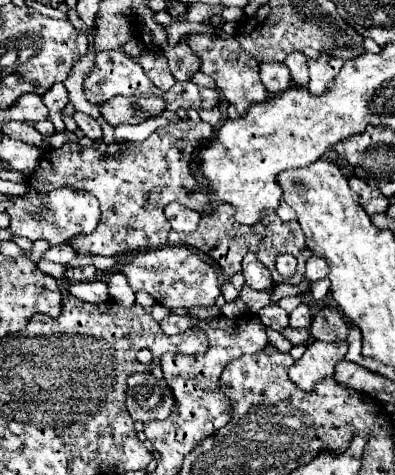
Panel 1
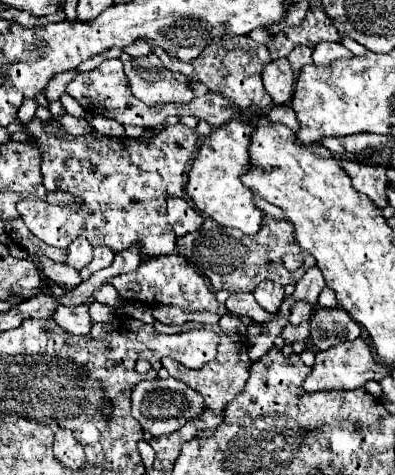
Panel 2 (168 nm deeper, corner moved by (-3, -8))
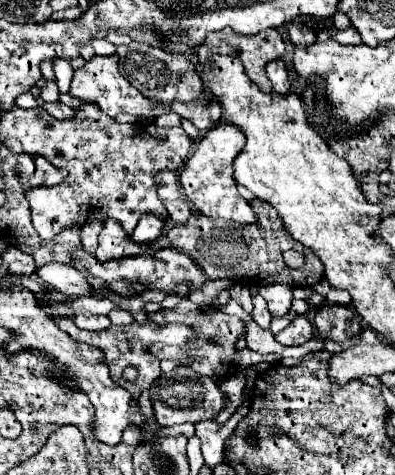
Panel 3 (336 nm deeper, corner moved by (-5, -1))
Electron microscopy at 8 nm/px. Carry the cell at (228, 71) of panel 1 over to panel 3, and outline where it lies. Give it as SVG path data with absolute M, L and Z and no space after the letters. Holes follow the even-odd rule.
M221 29L221 31L209 33L209 37L205 39L205 43L201 43L197 47L197 57L203 63L209 63L211 55L235 55L235 57L239 57L243 61L243 65L245 65L245 73L249 75L249 79L253 83L257 83L257 87L263 93L273 91L271 81L267 79L267 73L265 73L265 65L269 61L277 59L283 53L285 53L285 41L283 41L283 37L281 37L281 33L277 29L267 29L267 31L255 33L255 35L239 35L239 33L233 33L233 29Z

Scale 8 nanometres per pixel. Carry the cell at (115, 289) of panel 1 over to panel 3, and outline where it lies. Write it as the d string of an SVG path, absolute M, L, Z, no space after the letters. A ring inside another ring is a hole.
M47 263L37 273L39 273L39 279L41 279L43 285L47 285L47 287L51 287L55 291L61 291L63 295L81 297L81 295L89 293L91 283L85 279L85 275L81 275L71 265Z

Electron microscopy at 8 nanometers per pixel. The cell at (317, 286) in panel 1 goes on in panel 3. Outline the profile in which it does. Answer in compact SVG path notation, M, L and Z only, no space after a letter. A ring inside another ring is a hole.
M335 287L329 289L329 295L327 295L325 299L327 299L329 303L337 303L337 305L349 305L349 303L351 303L349 293L345 293L345 291L341 291L341 289L335 289Z

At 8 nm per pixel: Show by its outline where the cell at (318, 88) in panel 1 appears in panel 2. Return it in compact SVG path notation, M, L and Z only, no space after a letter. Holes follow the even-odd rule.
M319 42L313 50L313 62L319 66L319 68L325 68L325 66L331 66L331 62L339 60L339 58L351 58L353 54L339 42Z

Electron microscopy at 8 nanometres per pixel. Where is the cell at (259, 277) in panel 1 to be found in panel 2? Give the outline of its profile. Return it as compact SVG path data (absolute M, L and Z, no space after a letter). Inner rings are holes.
M267 282L263 286L259 286L255 292L255 298L257 302L269 312L269 314L277 314L283 300L285 300L285 290L281 284L275 284L275 282Z

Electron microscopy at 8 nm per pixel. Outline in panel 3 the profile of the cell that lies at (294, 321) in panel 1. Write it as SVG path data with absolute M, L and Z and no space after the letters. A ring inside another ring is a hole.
M299 315L291 321L289 327L285 327L283 331L279 331L275 335L275 339L281 343L281 345L301 345L305 341L309 341L313 337L313 327L311 323L307 321L307 317Z

